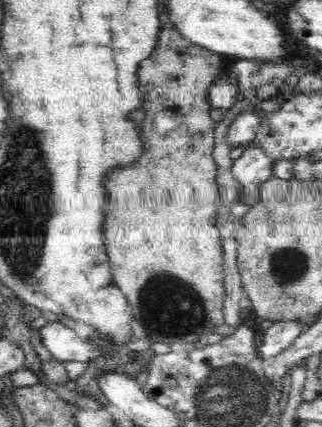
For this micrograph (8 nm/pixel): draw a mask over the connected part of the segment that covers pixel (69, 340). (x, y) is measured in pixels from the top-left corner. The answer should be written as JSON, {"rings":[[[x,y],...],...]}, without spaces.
{"rings":[[[60,320],[46,322],[37,329],[39,341],[59,362],[87,362],[99,358],[101,348],[97,344],[76,336],[75,332]]]}

